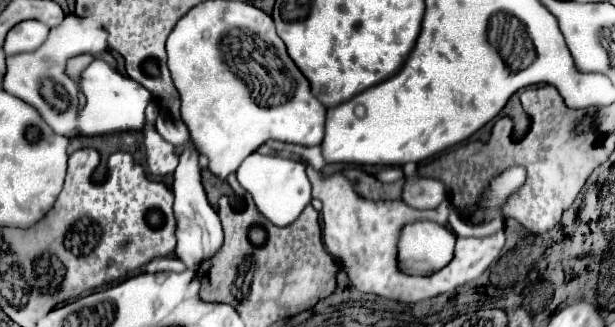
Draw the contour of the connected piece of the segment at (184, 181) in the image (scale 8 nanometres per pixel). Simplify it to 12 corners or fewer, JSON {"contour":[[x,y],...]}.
{"contour":[[198,151],[174,171],[176,257],[190,271],[222,245]]}

